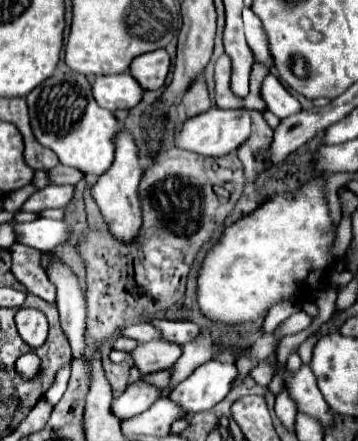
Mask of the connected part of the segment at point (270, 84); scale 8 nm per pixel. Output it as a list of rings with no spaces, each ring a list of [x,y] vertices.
[[[268,74],[262,82],[262,88],[260,88],[260,96],[264,98],[266,102],[266,108],[276,114],[278,118],[286,118],[288,114],[296,114],[300,112],[300,102],[282,86],[282,82]]]

